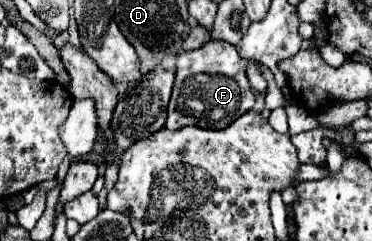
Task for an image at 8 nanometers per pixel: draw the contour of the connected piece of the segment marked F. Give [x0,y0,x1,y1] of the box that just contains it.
[166,39,254,129]

